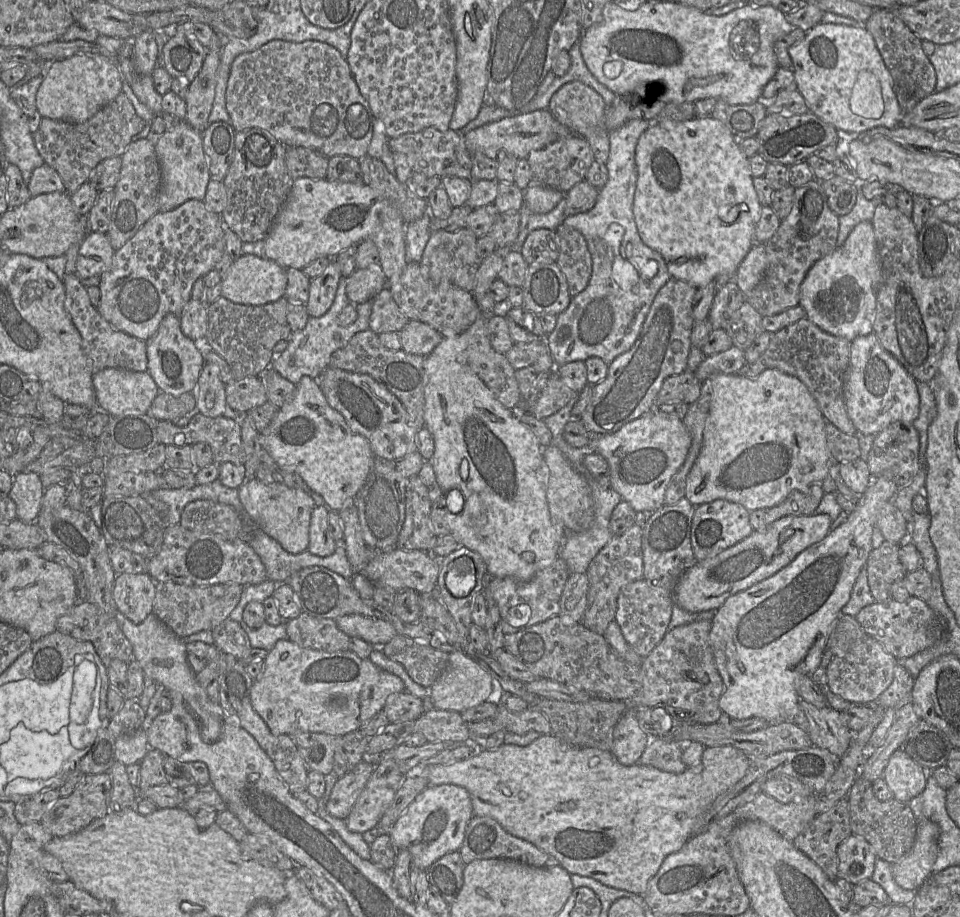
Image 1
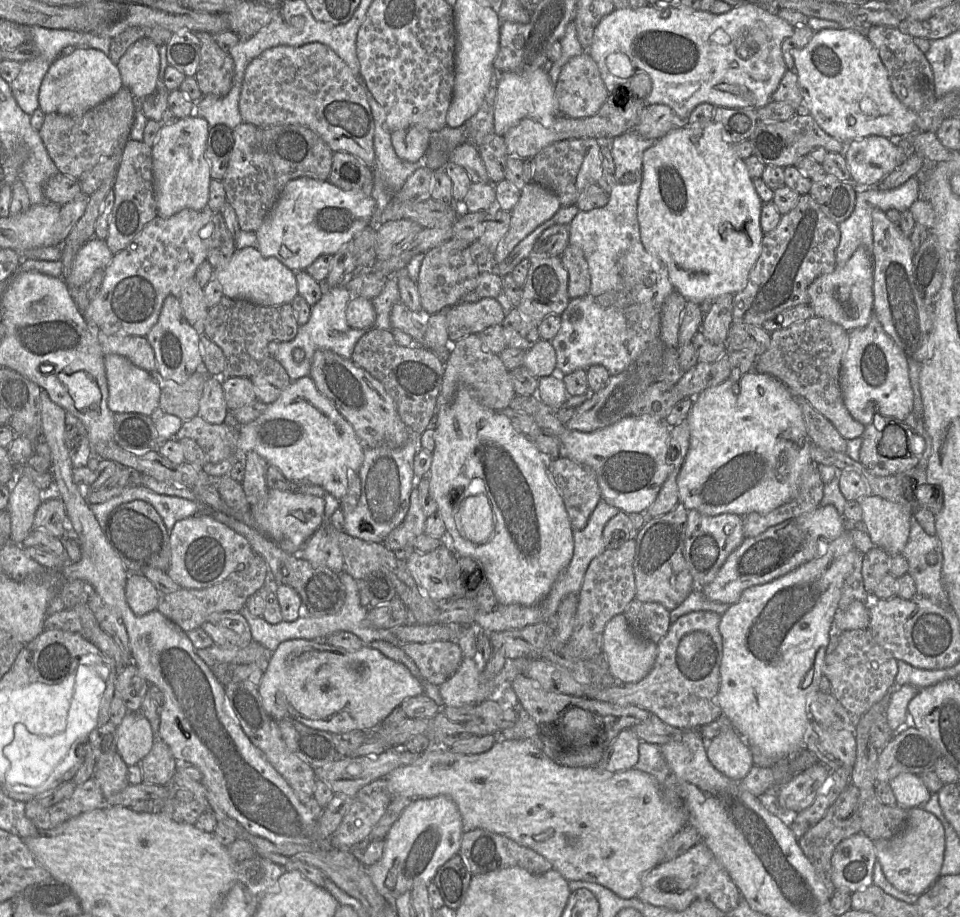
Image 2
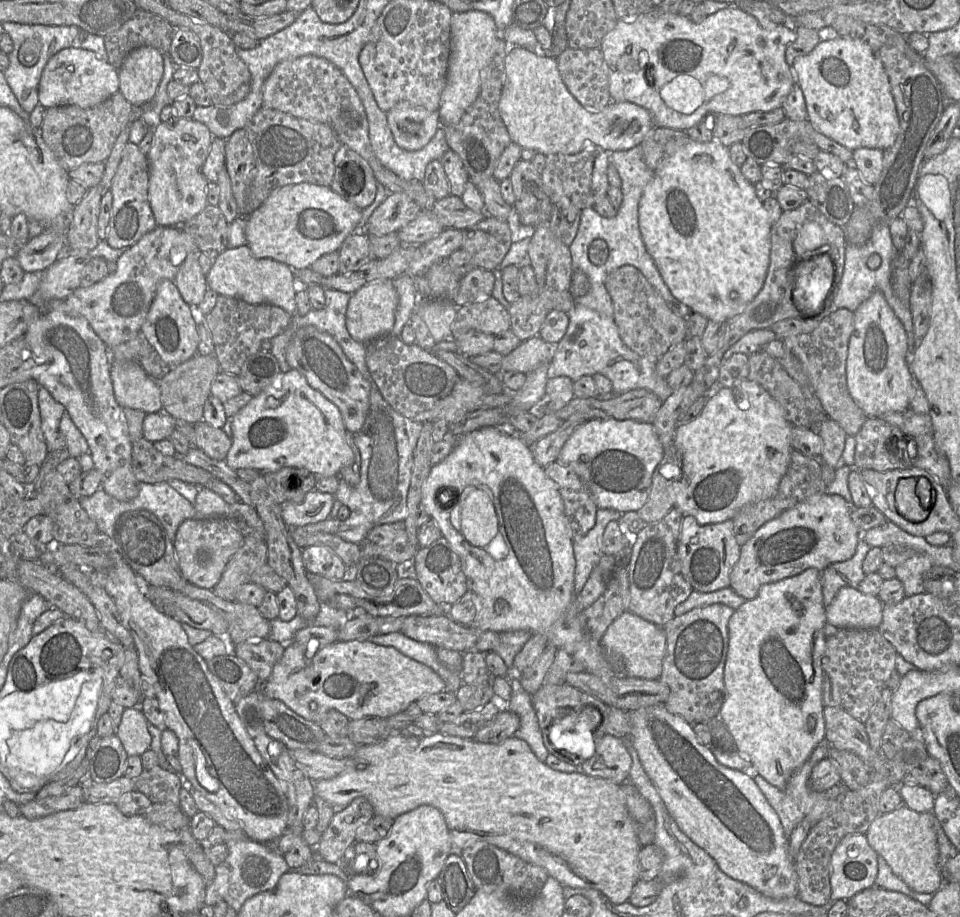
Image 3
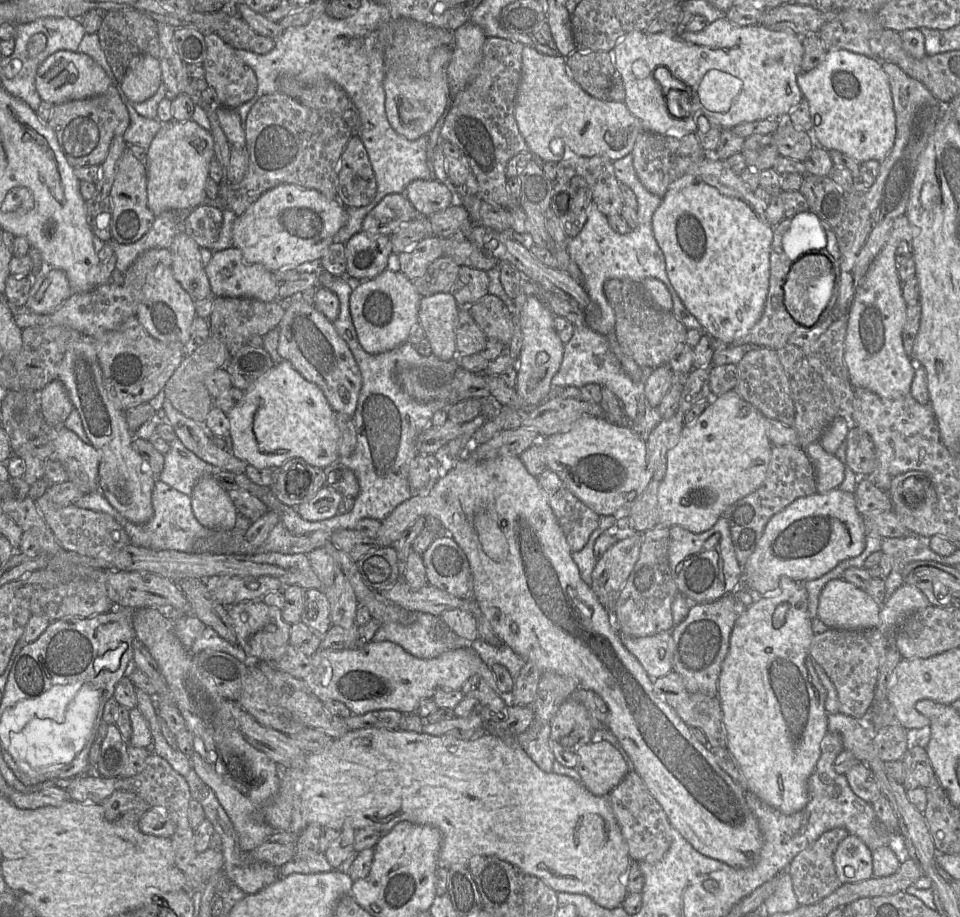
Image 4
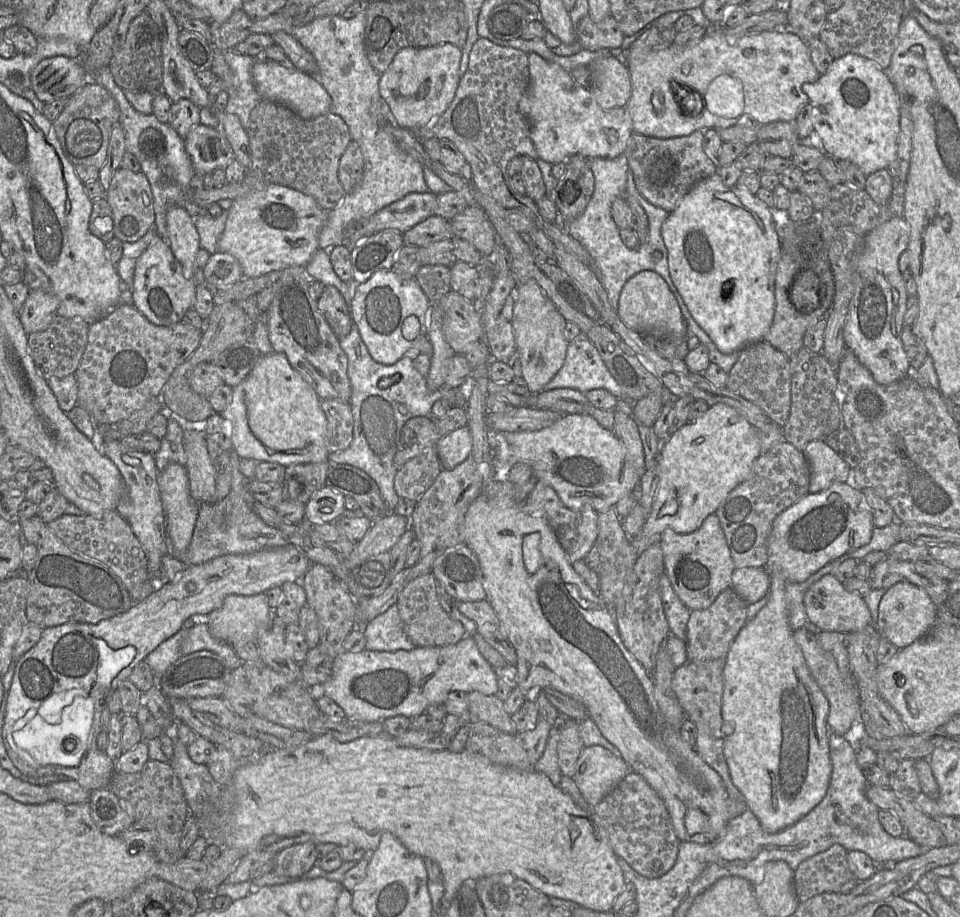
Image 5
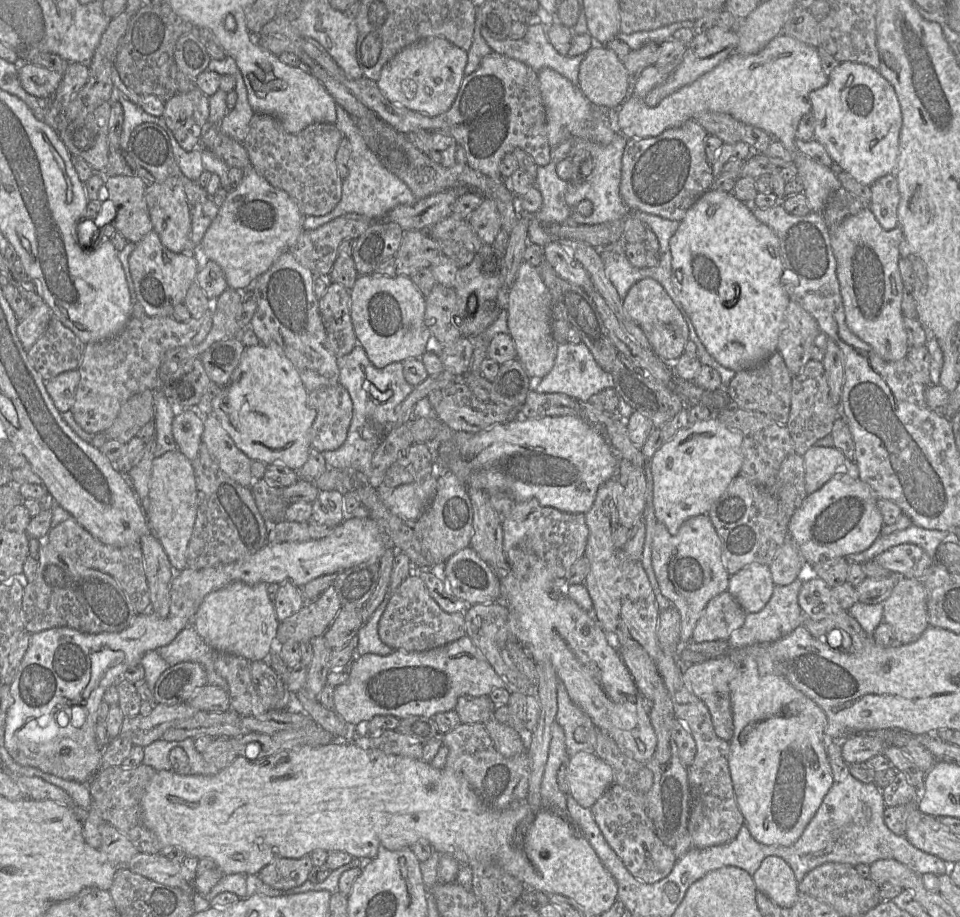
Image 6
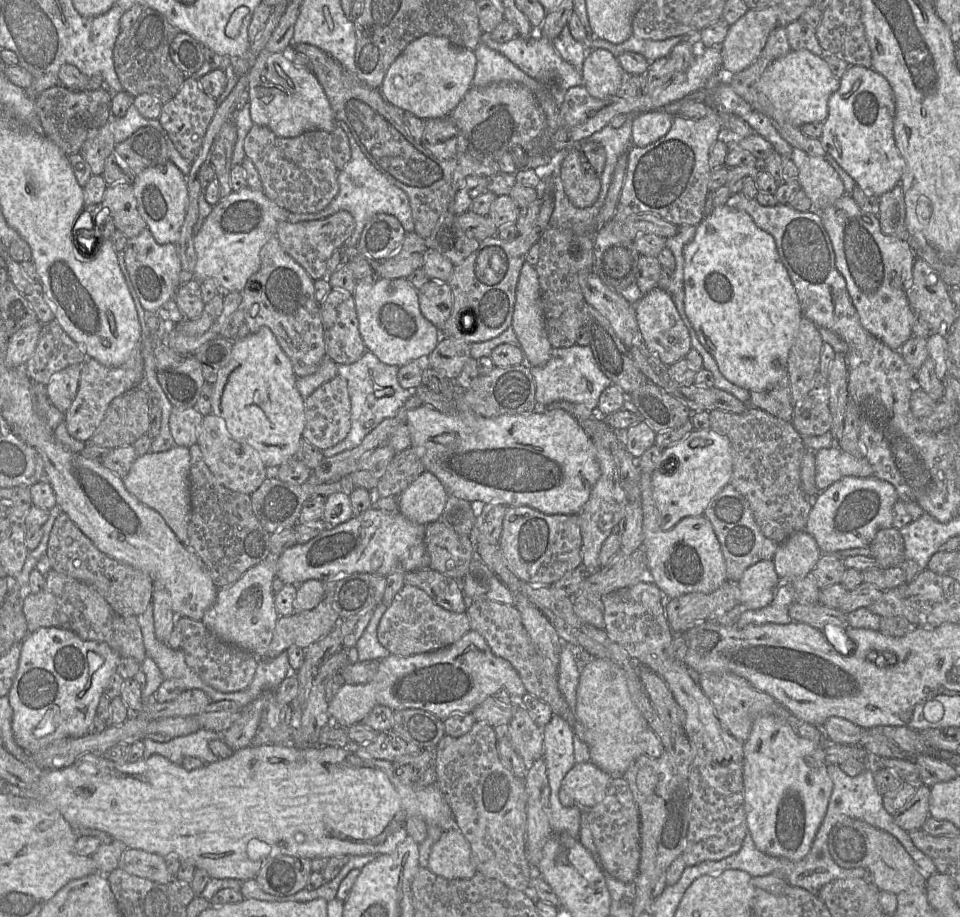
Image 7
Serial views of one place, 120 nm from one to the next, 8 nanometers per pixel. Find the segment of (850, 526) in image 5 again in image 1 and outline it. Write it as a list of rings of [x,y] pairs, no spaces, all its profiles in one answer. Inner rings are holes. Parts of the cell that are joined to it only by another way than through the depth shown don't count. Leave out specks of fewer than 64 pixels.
[[[827,514],[786,516],[764,530],[753,531],[747,538],[718,555],[696,562],[680,577],[674,591],[674,603],[691,612],[718,610],[726,600],[774,575],[790,564],[801,552],[824,539],[831,531]]]

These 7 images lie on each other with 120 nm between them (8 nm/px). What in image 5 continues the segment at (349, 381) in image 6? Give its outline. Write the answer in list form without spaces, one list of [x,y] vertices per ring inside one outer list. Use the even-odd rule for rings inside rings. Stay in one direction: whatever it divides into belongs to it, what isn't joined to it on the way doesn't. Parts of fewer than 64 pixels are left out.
[[[353,322],[348,335],[339,340],[342,350],[348,360],[348,378],[351,384],[350,405],[354,419],[353,439],[348,448],[343,451],[329,453],[328,461],[349,464],[366,472],[379,486],[381,495],[391,510],[402,508],[402,499],[394,489],[394,478],[398,467],[394,464],[394,456],[397,450],[397,443],[404,424],[413,417],[430,417],[433,404],[440,399],[446,400],[450,407],[461,407],[466,410],[467,400],[471,394],[472,385],[475,379],[469,375],[460,388],[441,387],[431,391],[427,387],[426,377],[421,375],[413,365],[412,355],[405,355],[392,365],[384,365],[372,359],[368,349],[361,339],[356,324]]]

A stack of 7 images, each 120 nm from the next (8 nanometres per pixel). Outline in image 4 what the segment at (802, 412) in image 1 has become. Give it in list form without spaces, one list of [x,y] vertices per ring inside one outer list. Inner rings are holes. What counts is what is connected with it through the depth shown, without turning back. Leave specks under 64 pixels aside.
[[[730,390],[718,396],[693,423],[684,425],[677,444],[667,452],[666,473],[658,488],[659,517],[656,526],[672,527],[678,525],[693,533],[701,533],[709,530],[730,505],[754,492],[763,484],[769,467],[772,447],[773,445],[766,434],[764,415],[757,408],[742,399],[734,390]]]

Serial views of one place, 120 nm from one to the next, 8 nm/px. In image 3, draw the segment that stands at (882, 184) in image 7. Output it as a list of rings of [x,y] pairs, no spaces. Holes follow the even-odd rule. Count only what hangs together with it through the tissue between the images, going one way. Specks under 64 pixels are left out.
[[[842,36],[821,41],[808,55],[795,58],[793,66],[805,98],[808,120],[818,132],[850,151],[858,148],[885,151],[894,144],[900,129],[895,101],[881,59],[868,44]]]

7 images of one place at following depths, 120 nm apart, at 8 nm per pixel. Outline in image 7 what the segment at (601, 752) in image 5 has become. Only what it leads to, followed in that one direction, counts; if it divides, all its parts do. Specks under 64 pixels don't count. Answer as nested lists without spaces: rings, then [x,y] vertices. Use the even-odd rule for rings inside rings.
[[[592,761],[576,763],[564,776],[561,787],[582,809],[590,809],[601,800],[611,775]]]

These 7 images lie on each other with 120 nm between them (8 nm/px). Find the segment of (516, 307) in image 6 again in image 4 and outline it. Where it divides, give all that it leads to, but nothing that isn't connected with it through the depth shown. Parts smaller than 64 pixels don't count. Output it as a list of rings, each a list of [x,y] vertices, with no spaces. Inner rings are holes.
[[[526,296],[520,310],[523,343],[516,365],[517,378],[514,389],[529,407],[537,407],[549,398],[551,380],[563,359],[564,344],[554,327],[554,314],[535,296]]]

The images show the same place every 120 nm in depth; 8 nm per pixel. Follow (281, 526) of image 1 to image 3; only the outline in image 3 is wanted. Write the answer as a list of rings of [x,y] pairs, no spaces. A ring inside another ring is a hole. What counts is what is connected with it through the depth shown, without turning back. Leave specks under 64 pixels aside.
[[[313,490],[302,501],[286,501],[281,505],[281,516],[287,527],[306,526],[329,518],[335,495]]]

